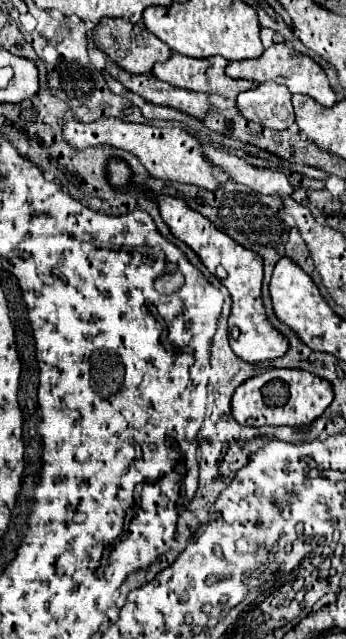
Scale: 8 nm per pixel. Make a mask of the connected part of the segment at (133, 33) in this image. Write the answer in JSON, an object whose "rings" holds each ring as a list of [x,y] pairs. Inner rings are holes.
{"rings":[[[103,18],[93,30],[93,40],[99,50],[117,62],[117,66],[133,74],[147,74],[153,70],[155,62],[165,62],[171,56],[171,48],[153,36],[143,24],[133,24],[125,18]]]}

